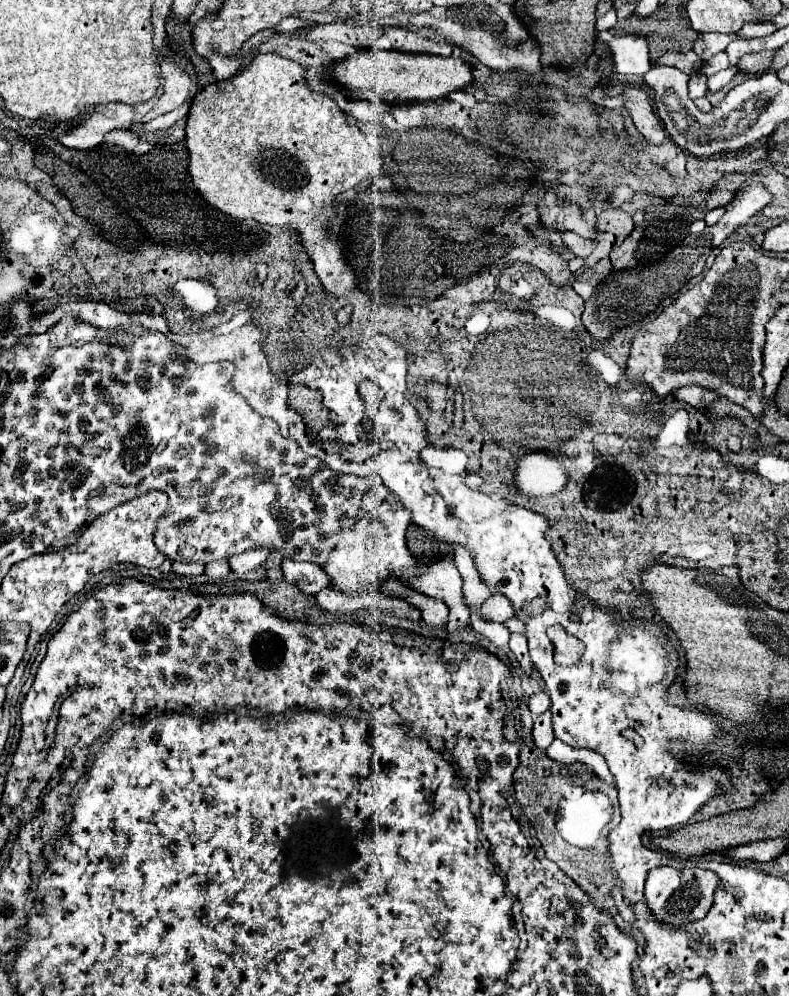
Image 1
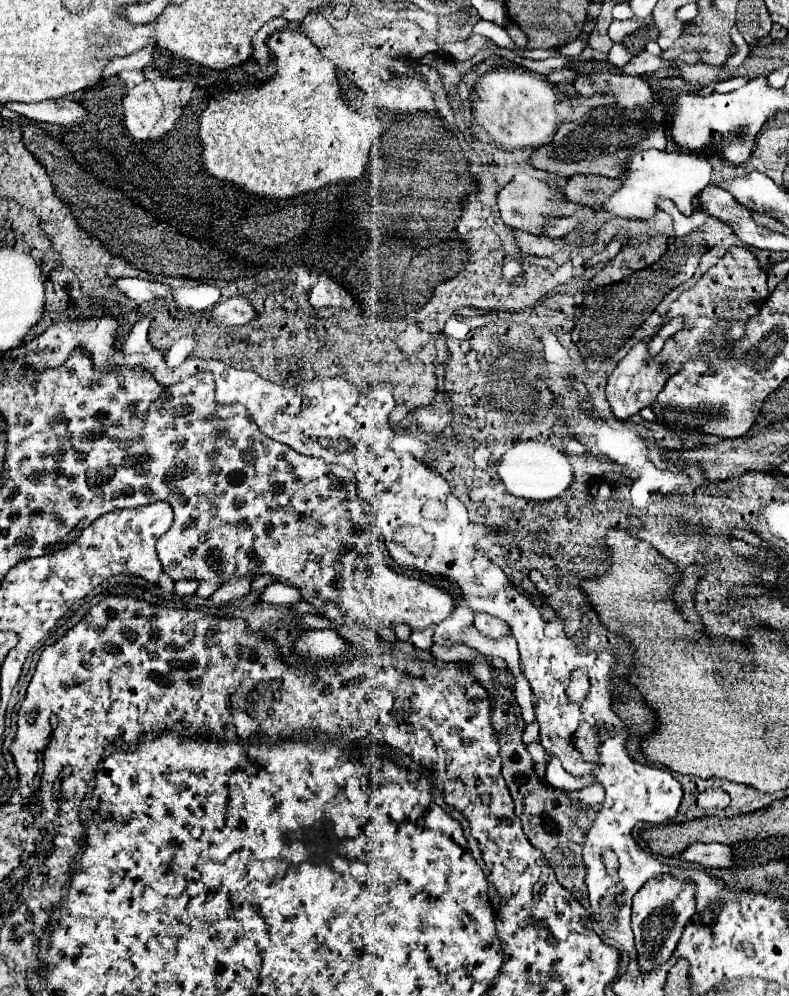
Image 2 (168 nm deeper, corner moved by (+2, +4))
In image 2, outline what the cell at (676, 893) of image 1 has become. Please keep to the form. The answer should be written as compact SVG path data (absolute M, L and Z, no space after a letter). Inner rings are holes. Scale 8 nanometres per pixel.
M659 876L649 880L633 898L631 912L631 928L635 934L637 962L641 972L657 970L657 966L665 964L677 948L677 942L683 934L687 920L695 914L695 886L687 880L677 880L673 876Z

